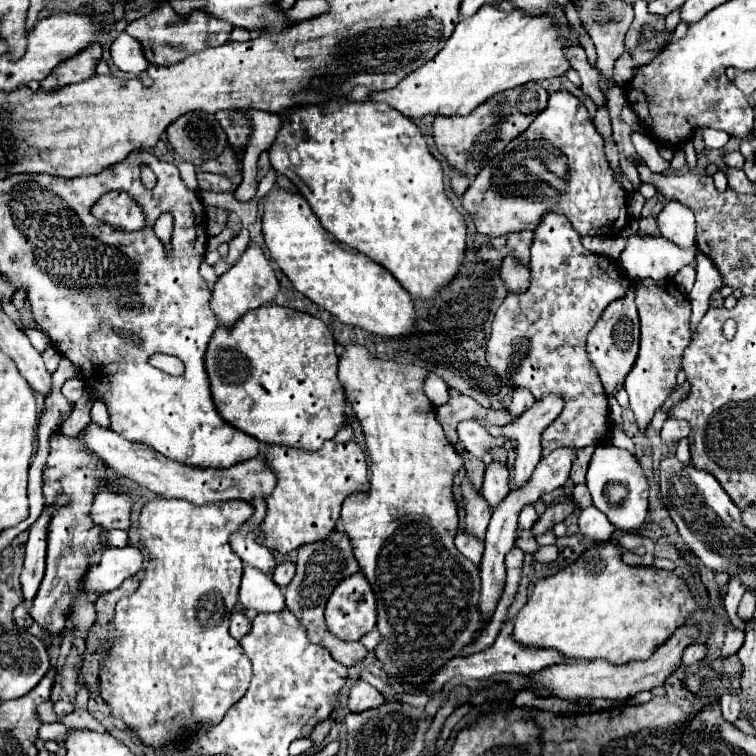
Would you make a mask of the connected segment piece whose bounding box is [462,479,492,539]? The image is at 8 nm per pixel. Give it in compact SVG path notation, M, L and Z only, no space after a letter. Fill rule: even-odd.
M466 479L462 481L462 493L466 499L464 533L474 535L478 539L484 539L492 509L488 509L488 505L484 505L484 497L480 497L480 493L472 493L472 485L468 485Z

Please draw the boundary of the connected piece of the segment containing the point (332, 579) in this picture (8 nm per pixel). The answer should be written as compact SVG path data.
M334 529L328 537L324 537L320 541L314 541L314 543L306 543L298 549L296 575L294 575L292 583L284 589L286 607L304 625L304 629L308 631L308 639L312 643L318 643L318 645L326 647L332 653L332 657L346 667L354 667L354 665L362 663L368 655L368 649L360 641L336 641L336 637L332 637L328 633L326 625L324 625L324 607L326 607L326 601L332 595L334 587L338 585L338 579L344 581L346 577L350 577L358 571L360 571L360 565L354 557L350 537L344 531Z

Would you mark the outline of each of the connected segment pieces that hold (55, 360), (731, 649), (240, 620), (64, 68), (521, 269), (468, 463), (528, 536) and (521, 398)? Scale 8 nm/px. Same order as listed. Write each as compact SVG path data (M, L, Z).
M48 347L44 353L42 353L42 357L44 357L44 363L46 363L46 369L50 371L50 373L54 373L56 371L56 367L58 367L58 363L60 363L60 353L54 349L54 347Z
M728 623L728 631L726 631L726 641L724 641L720 659L726 659L730 655L736 655L736 651L742 647L744 643L744 631L738 631L734 629L730 623Z
M232 611L232 617L230 617L230 635L240 641L250 629L250 619L242 613L242 611Z
M92 43L74 57L68 57L56 65L56 69L40 83L42 89L56 89L66 83L78 83L94 75L94 69L102 57L100 43Z
M508 255L502 261L500 273L504 277L504 285L508 291L524 291L530 285L530 269L528 265L520 263L516 255Z
M460 451L460 457L464 461L466 477L472 481L474 489L480 489L482 487L482 479L484 479L486 463L482 459L478 459L478 457L472 457L472 453L468 453L468 451Z
M528 531L528 533L520 533L518 539L516 539L516 545L518 545L524 553L530 553L530 555L534 555L534 553L538 551L538 545L536 545L534 535L532 535L530 531Z
M518 389L514 391L514 399L512 399L512 405L508 407L508 411L512 411L514 417L520 417L524 411L528 411L532 405L534 405L534 397L526 393L526 389Z

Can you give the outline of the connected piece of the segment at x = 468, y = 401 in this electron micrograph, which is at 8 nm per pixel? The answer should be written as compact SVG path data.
M450 391L450 401L446 405L442 405L440 409L436 409L436 417L438 417L440 425L444 427L446 439L452 445L458 443L456 427L460 421L478 419L480 423L490 423L490 425L508 425L514 421L514 417L508 411L484 409L472 397L460 395L458 391Z

